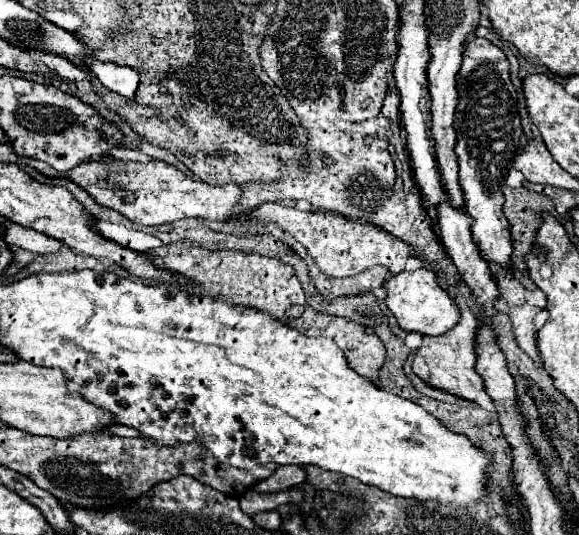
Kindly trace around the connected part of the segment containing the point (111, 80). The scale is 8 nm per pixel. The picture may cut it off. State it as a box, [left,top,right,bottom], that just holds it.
[92,62,138,98]

